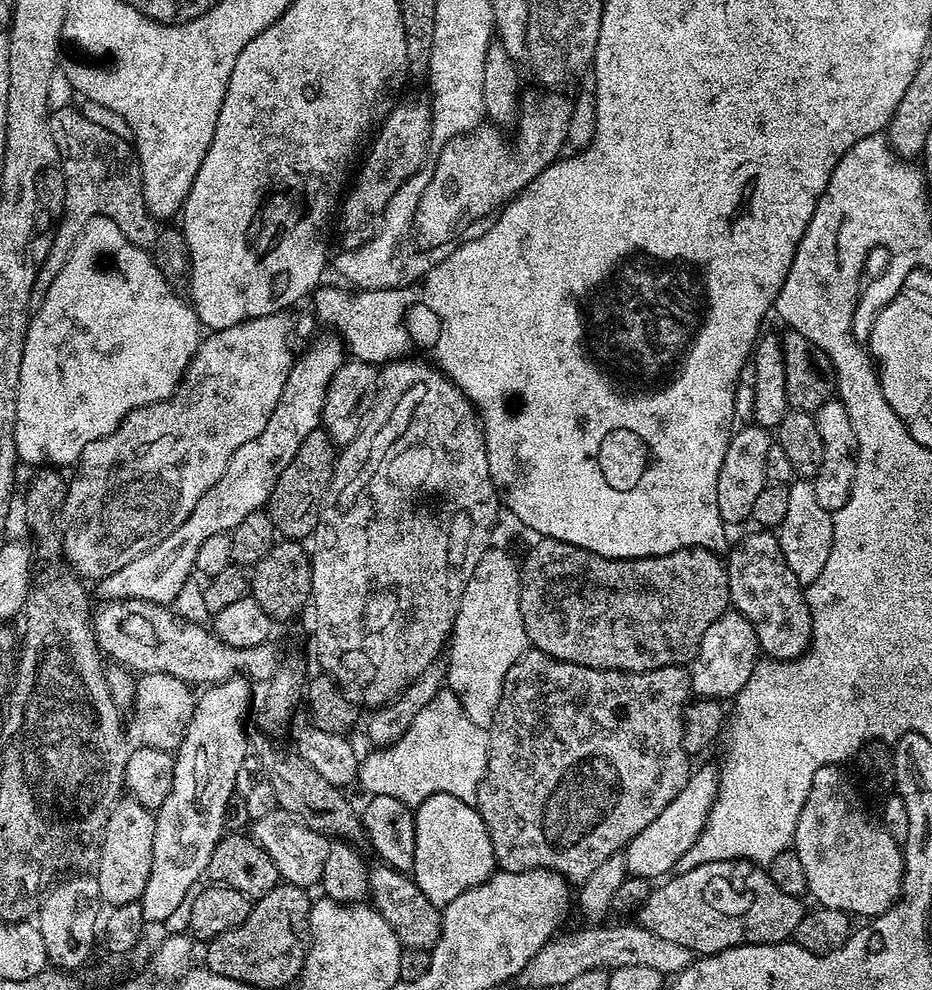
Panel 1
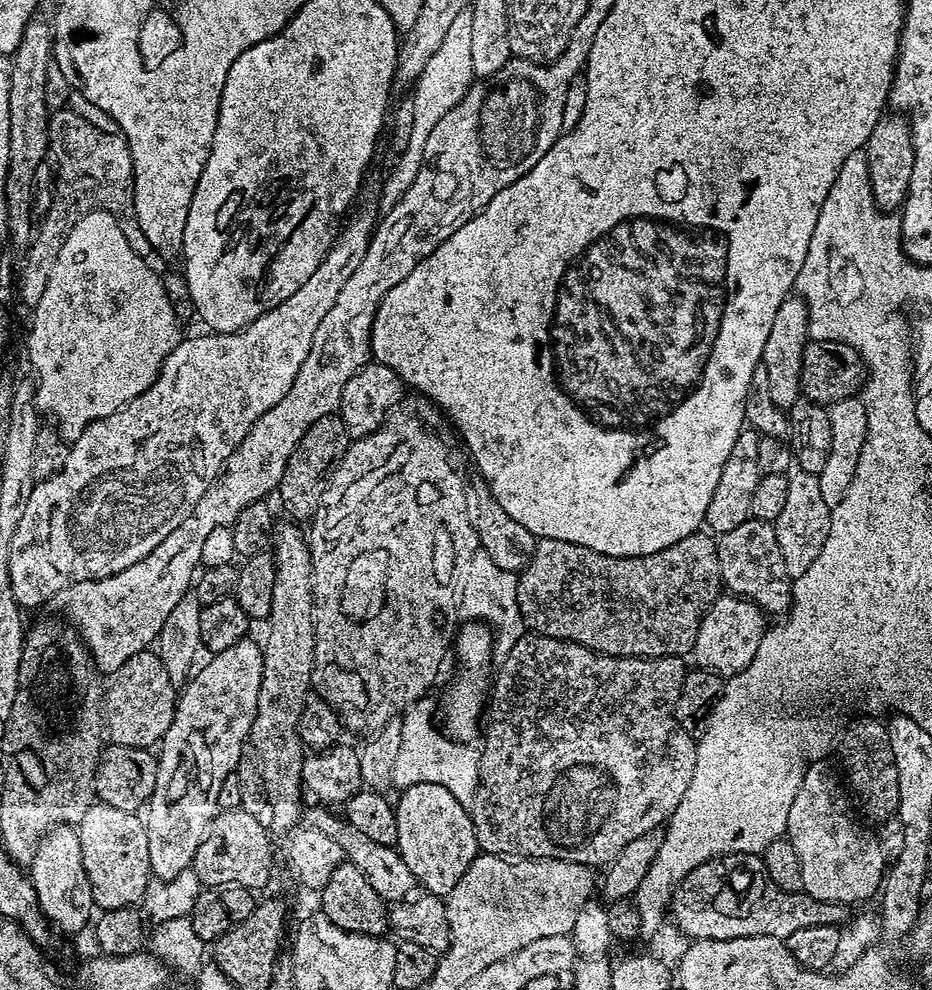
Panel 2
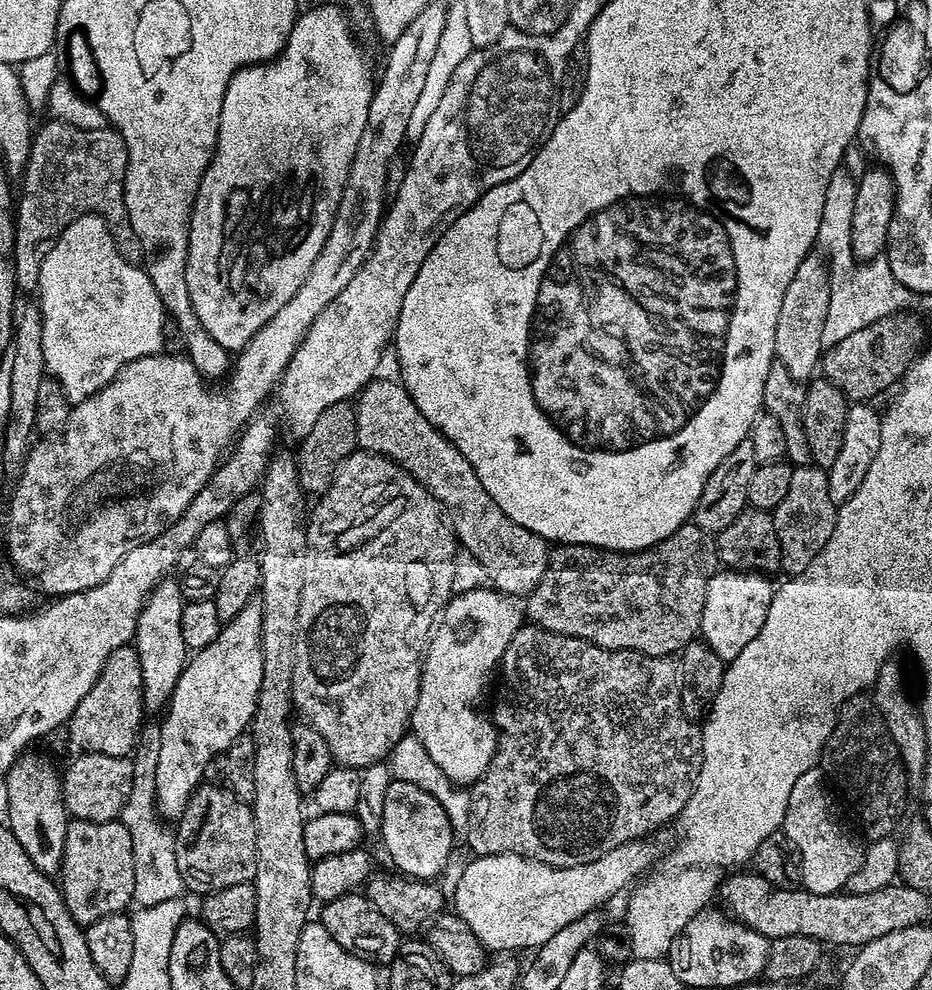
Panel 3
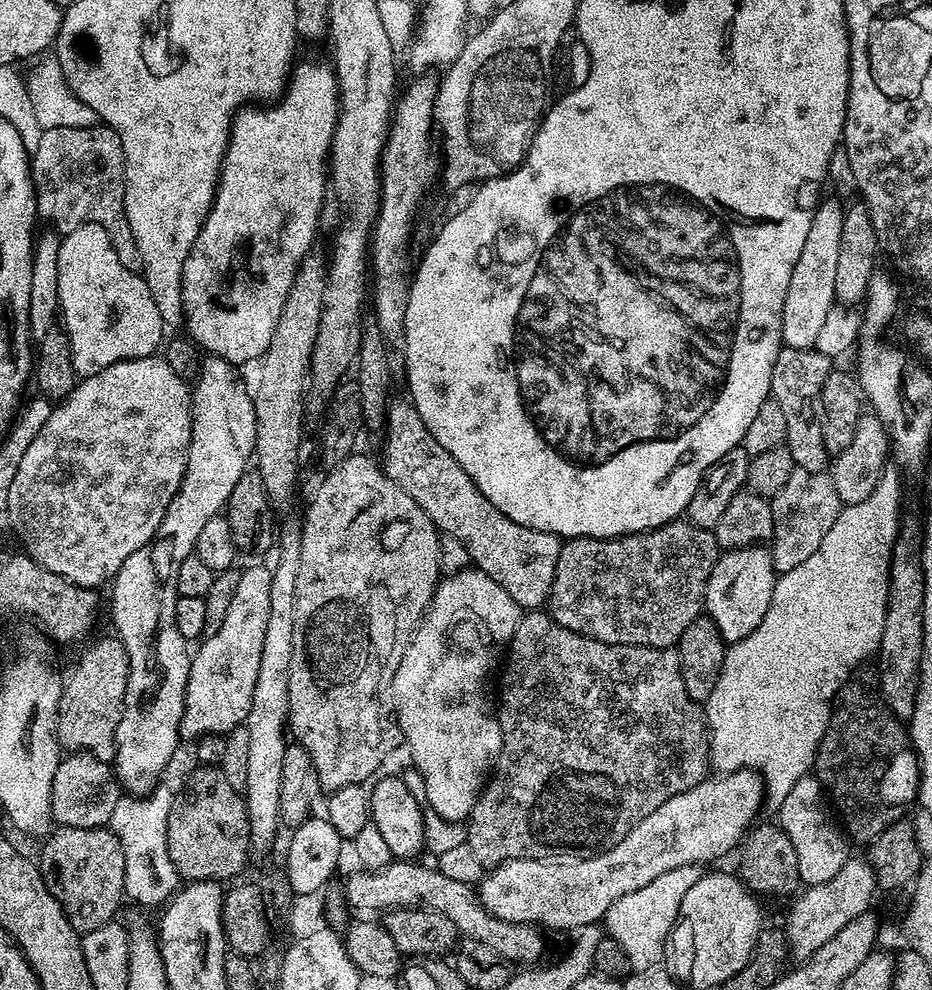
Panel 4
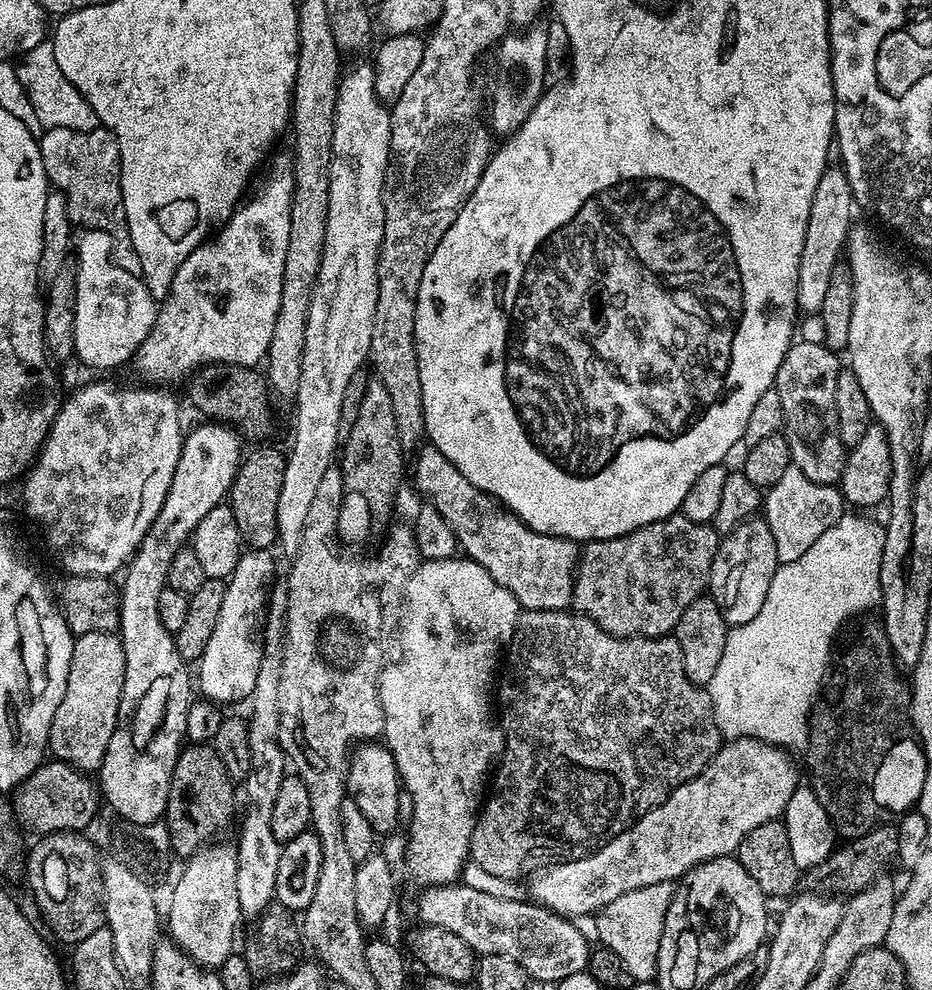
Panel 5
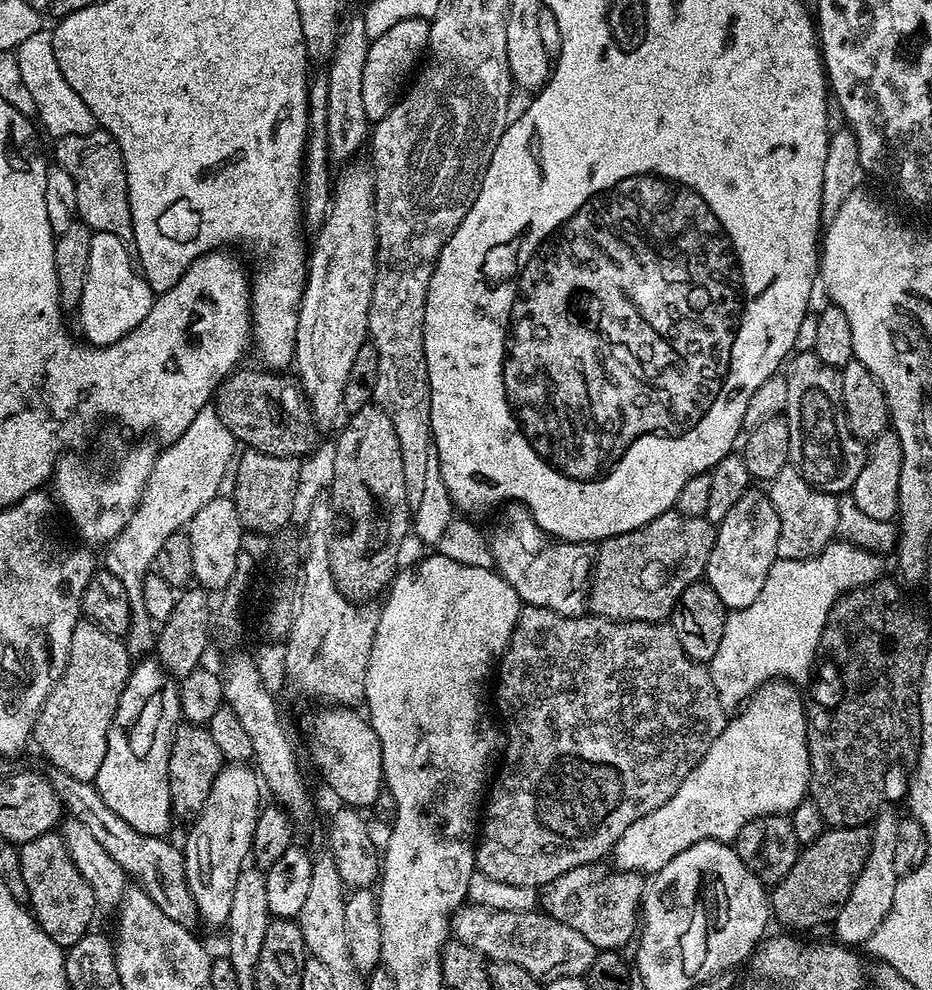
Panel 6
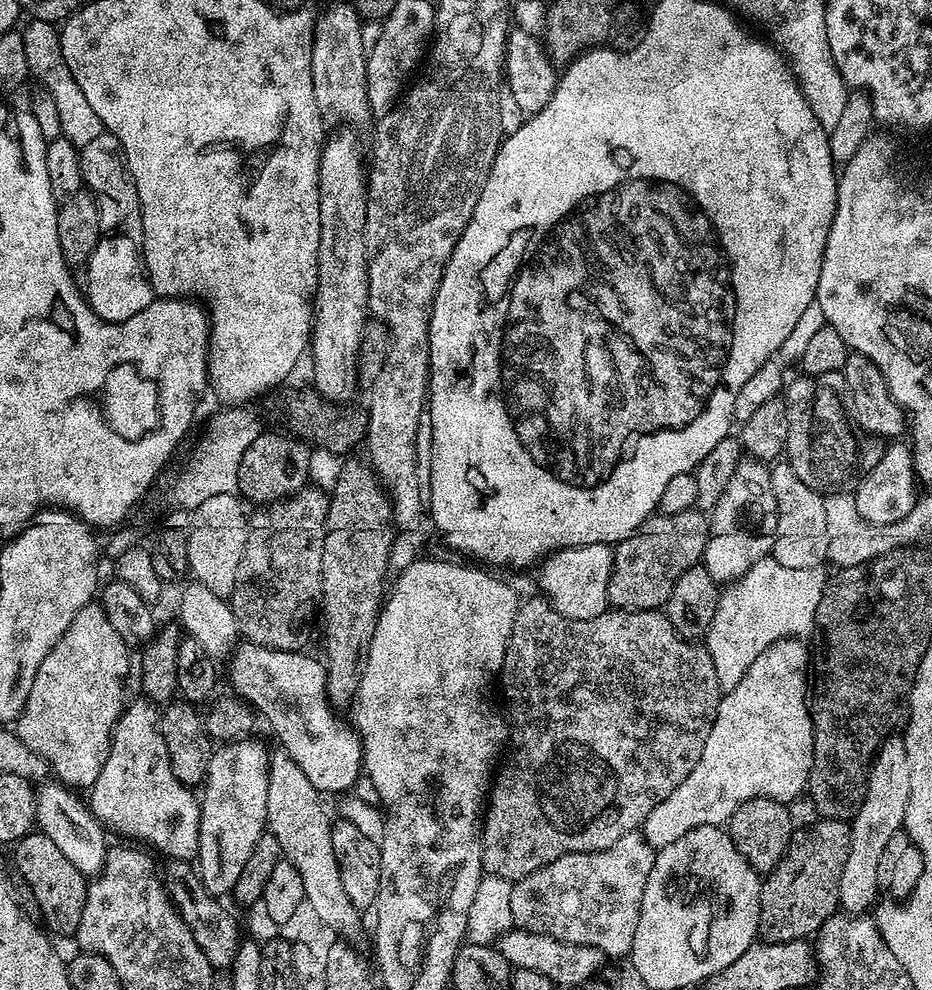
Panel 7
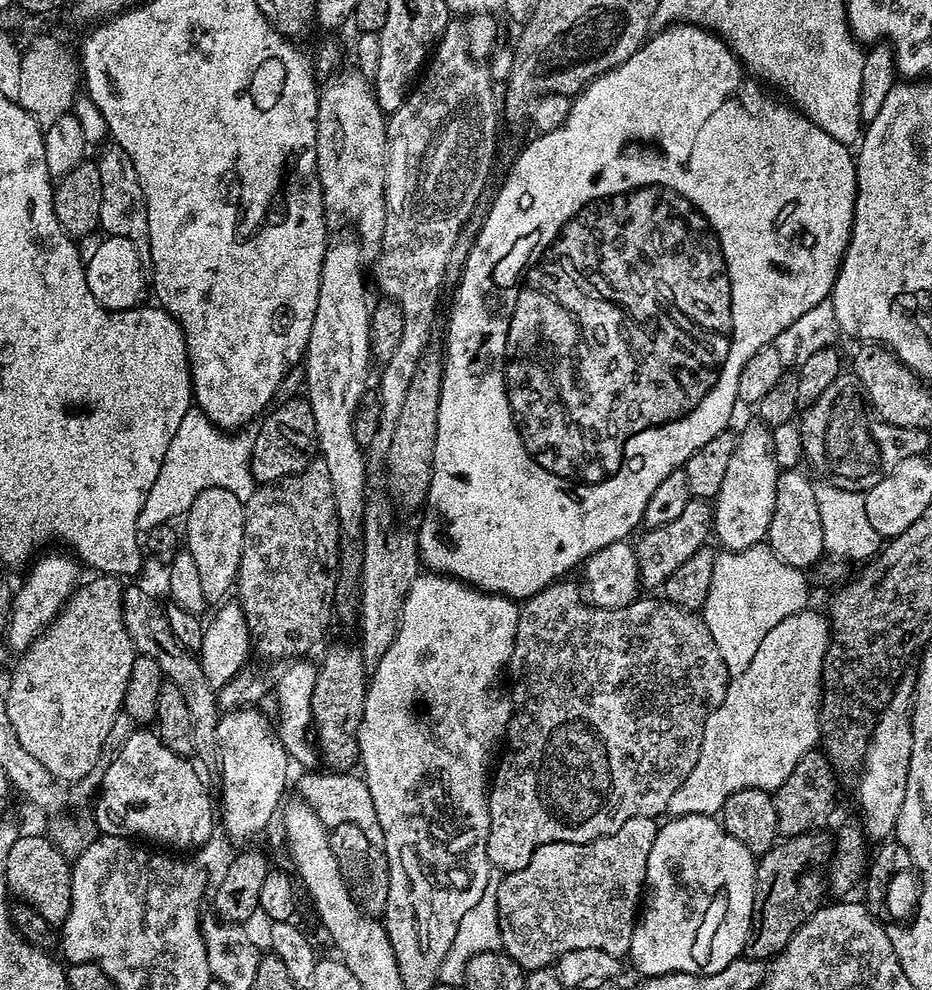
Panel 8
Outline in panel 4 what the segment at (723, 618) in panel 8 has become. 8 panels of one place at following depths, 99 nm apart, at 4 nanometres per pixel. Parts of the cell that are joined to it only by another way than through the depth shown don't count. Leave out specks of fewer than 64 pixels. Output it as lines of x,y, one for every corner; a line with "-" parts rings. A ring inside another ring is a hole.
885,467
884,475
881,476
878,486
874,486
874,494
857,504
843,505
830,530
826,533
826,538
822,538
822,546
802,562
802,566
794,566
794,570
781,572
777,575
774,586
774,598
770,598
770,610
766,610
766,618
758,622
758,630
746,638
742,638
736,644
731,645
725,651
722,662
722,674
718,674
718,686
714,686
714,694
706,701
706,719
708,721
708,750
710,753
710,764
717,773
737,772
743,768
751,768
753,772
759,772
764,780
764,791
766,793
767,807
778,810
782,802
786,802
786,794
790,794
790,789
798,778
809,775
813,771
816,762
816,749
820,747
822,738
828,729
828,723
832,720
833,701
839,697
843,687
848,683
852,672
856,668
856,656
864,652
864,624
875,625
878,620
878,608
876,612
876,575
881,575
880,556
891,557
892,546
898,539
902,523
896,516
884,516
876,524
876,508
896,508
900,504
900,476
901,473
895,467

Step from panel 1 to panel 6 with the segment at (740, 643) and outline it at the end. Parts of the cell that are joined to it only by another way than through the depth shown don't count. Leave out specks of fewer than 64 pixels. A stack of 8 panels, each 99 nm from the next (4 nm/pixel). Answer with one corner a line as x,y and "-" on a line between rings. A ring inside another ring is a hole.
749,490
738,498
730,514
722,518
716,528
716,545
710,550
706,582
722,598
725,609
735,610
750,606
762,594
762,582
770,574
770,566
778,559
778,514
767,491

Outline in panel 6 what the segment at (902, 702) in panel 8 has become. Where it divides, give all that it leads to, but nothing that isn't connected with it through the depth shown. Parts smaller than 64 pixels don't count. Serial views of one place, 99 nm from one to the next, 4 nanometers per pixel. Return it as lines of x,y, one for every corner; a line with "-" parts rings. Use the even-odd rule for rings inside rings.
887,810
881,811
876,819
871,821
870,854
846,898
842,910
836,915
834,921
835,939
845,946
867,945
874,930
878,930
878,926
882,926
882,918
886,918
886,914
894,902
894,890
898,879
898,869
894,862
894,846
898,842
900,821
899,815
895,816
894,813
887,812

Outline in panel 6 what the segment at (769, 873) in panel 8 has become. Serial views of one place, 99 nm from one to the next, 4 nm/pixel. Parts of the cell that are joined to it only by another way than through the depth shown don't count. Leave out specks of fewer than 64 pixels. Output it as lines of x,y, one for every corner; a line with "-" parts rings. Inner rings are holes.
831,826
825,827
824,833
822,833
818,838
814,838
814,842
803,845
799,849
796,861
794,866
790,866
790,874
786,874
786,878
782,878
775,884
770,892
770,912
774,917
775,923
776,920
780,924
785,924
785,929
796,930
792,928
816,928
819,924
824,924
827,922
835,921
836,915
842,910
842,906
846,902
846,898
850,894
850,890
854,886
854,882
858,878
858,874
862,872
862,866
866,862
866,858
870,854
870,842
872,841
872,831
869,827
862,828
833,828

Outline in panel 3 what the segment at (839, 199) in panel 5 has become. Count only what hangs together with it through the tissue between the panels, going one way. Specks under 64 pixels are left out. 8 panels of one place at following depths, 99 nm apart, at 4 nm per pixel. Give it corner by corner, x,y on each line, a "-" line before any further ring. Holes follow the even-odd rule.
810,254
798,266
797,273
786,288
775,331
776,360
786,366
786,370
798,381
809,379
814,374
812,373
814,368
819,367
824,352
821,340
826,314
829,313
829,304
827,263
819,255

